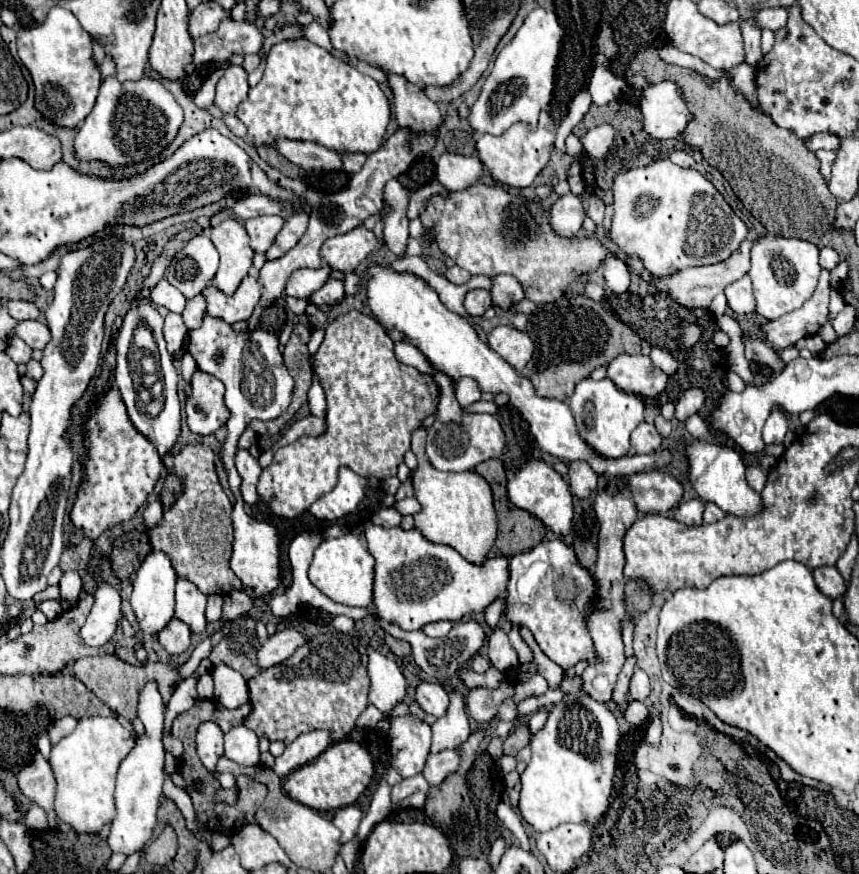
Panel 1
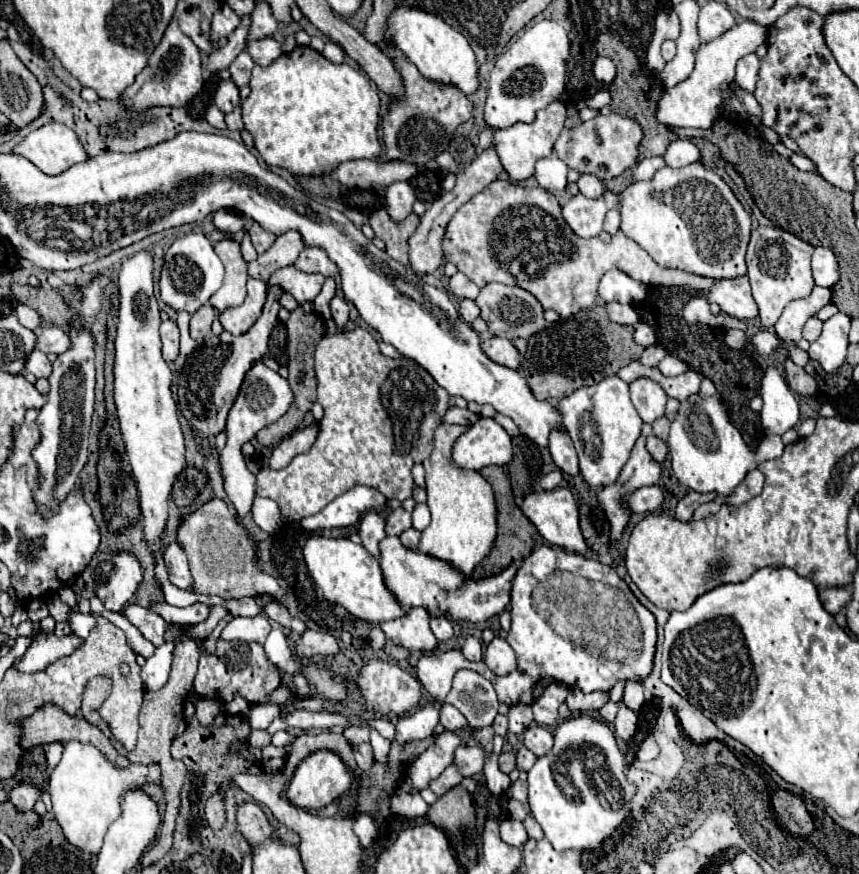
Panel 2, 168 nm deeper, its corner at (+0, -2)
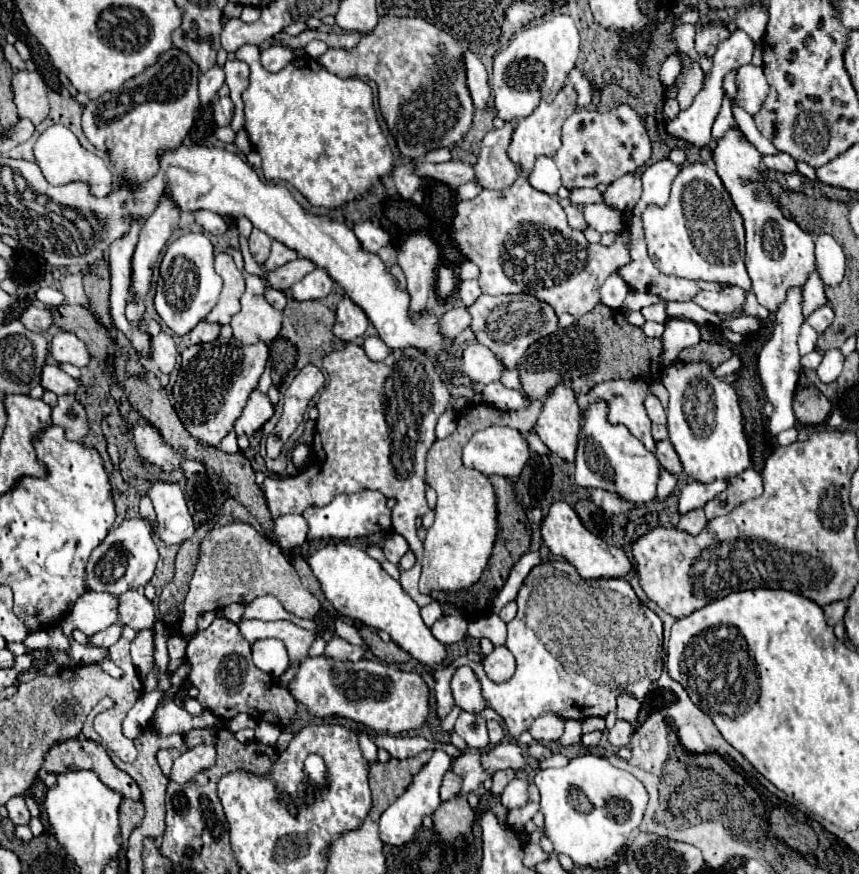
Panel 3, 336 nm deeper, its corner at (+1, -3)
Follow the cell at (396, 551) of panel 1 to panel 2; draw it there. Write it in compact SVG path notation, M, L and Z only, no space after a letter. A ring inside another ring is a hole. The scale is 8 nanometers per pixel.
M385 536L379 542L379 566L389 592L403 608L421 606L431 616L449 616L453 622L485 622L495 614L501 614L509 604L511 580L517 566L507 566L503 572L473 580L457 570L451 562L429 556L417 548L401 544L399 536Z

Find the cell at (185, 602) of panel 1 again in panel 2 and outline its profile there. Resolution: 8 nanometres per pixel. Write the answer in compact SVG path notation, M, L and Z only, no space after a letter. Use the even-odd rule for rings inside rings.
M171 542L165 550L165 566L169 582L181 590L193 590L193 576L187 564L187 558L177 542Z

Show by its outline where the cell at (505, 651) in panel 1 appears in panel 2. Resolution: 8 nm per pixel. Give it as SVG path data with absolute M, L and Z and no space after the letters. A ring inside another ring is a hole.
M495 636L487 650L485 650L485 664L491 668L491 672L495 672L497 676L509 674L515 668L515 652L511 650L509 642L501 636Z

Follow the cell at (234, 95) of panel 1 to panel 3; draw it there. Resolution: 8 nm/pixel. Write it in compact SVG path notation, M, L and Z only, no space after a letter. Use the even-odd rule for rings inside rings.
M218 97L214 101L214 121L218 127L230 125L234 115L234 103L230 101L230 97Z

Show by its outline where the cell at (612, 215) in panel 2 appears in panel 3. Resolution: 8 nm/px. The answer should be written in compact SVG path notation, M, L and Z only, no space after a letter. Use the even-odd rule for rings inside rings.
M604 203L588 205L586 223L598 233L620 233L624 229L624 215L620 211L608 209Z

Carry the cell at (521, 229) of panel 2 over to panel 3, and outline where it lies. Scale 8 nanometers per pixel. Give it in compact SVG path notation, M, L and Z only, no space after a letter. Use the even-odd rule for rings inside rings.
M518 177L508 189L490 191L484 189L478 197L470 201L460 201L454 215L454 245L462 255L480 267L480 289L486 295L502 293L528 293L546 301L554 307L556 315L570 313L574 319L586 315L600 303L600 287L608 275L612 275L622 263L626 263L628 235L626 231L618 235L612 247L602 247L600 243L590 245L582 231L570 231L566 223L566 213L558 199L536 191L524 177Z

